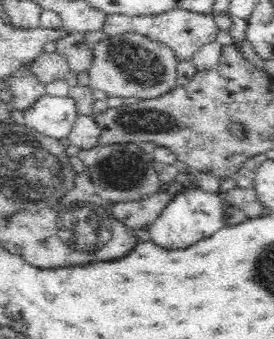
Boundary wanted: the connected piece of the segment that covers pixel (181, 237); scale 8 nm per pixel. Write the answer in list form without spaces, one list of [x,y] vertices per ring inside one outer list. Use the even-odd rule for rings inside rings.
[[[196,186],[179,190],[174,188],[170,202],[164,207],[161,215],[147,228],[152,242],[166,250],[184,250],[184,246],[195,245],[196,242],[210,238],[212,234],[218,232],[225,226],[224,206],[222,193],[211,194]]]

